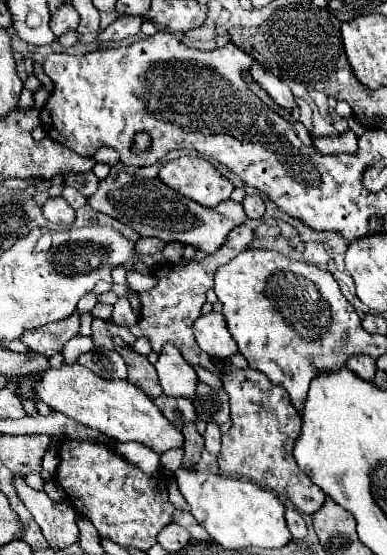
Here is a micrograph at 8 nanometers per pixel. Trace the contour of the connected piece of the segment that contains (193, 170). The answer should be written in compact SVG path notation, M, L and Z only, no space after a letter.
M184 155L168 161L158 177L174 187L178 193L194 199L200 205L216 207L218 203L230 199L234 183L226 179L208 159L196 155Z

